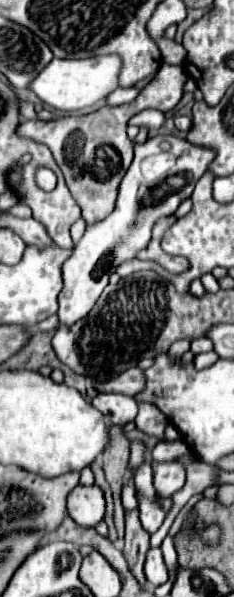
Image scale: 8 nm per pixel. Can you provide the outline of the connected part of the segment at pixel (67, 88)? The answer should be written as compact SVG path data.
M97 56L85 60L61 60L53 58L39 76L29 84L29 88L55 110L81 110L89 108L99 100L105 100L117 88L117 74L121 68L121 58L117 56Z

